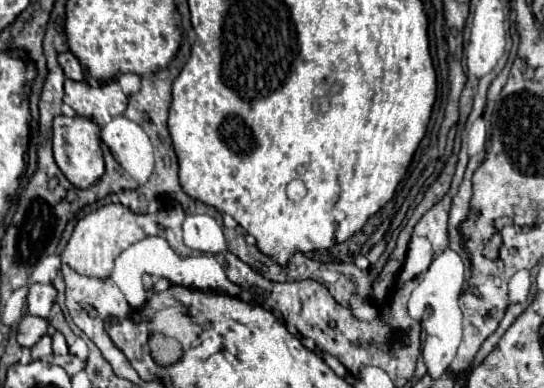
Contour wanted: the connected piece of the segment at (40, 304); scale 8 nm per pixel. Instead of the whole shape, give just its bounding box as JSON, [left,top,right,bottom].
[27,283,55,319]

